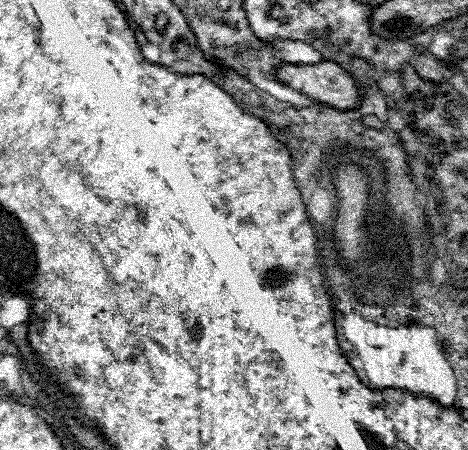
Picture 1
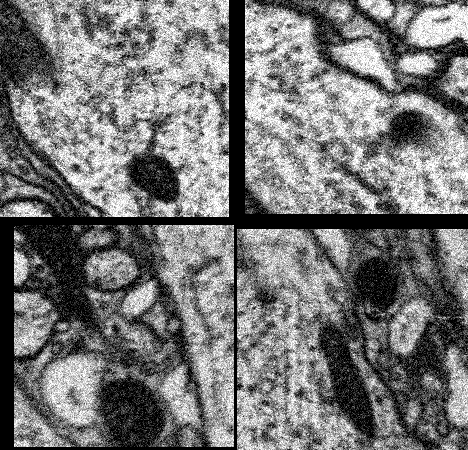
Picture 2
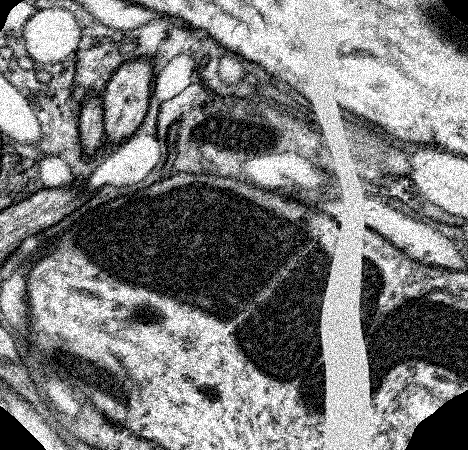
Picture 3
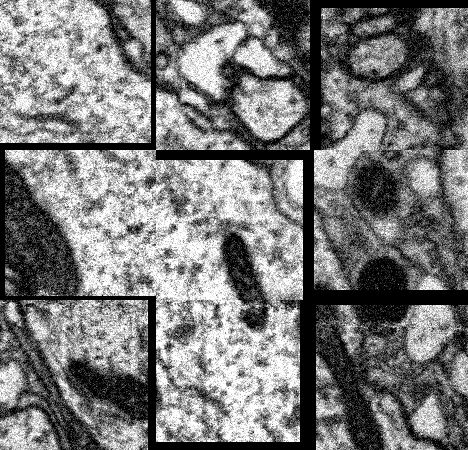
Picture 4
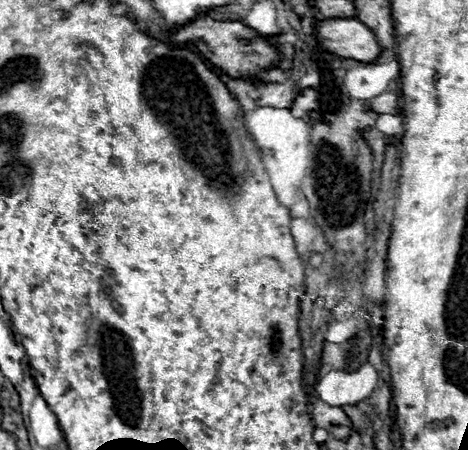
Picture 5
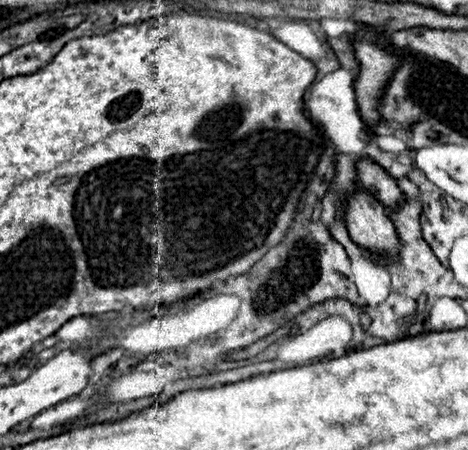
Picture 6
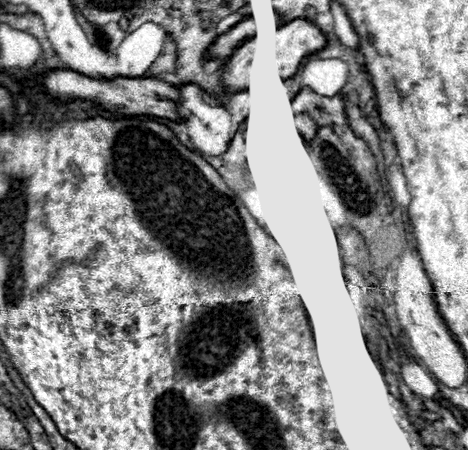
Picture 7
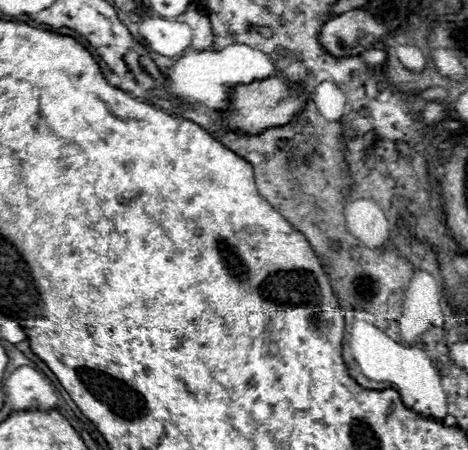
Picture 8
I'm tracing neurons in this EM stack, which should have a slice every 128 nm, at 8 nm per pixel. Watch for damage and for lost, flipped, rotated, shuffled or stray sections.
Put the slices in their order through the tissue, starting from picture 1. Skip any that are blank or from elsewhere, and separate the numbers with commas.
1, 8, 4, 2, 5, 7, 3, 6

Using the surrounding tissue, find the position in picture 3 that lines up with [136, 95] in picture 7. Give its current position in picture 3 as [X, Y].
[67, 191]

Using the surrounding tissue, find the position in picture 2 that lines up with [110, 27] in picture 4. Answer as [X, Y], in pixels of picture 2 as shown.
[342, 36]

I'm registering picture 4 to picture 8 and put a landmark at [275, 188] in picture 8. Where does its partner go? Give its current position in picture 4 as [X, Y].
[295, 195]

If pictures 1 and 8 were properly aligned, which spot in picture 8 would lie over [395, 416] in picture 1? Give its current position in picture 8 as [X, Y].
[391, 422]

